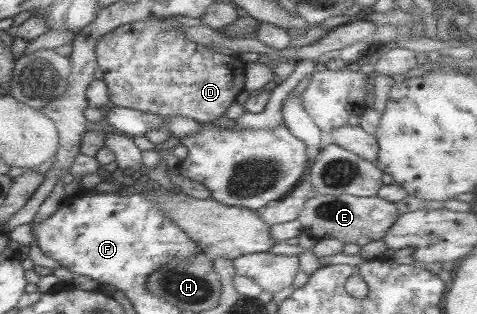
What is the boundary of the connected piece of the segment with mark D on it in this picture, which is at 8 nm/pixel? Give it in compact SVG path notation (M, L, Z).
M171 17L145 18L115 27L99 37L94 44L96 69L103 73L101 82L107 87L109 104L151 113L164 122L144 136L155 145L167 140L168 134L164 126L171 117L190 118L198 123L209 124L222 116L243 89L245 63L237 55L215 53L209 48L185 40L180 33L180 26Z

